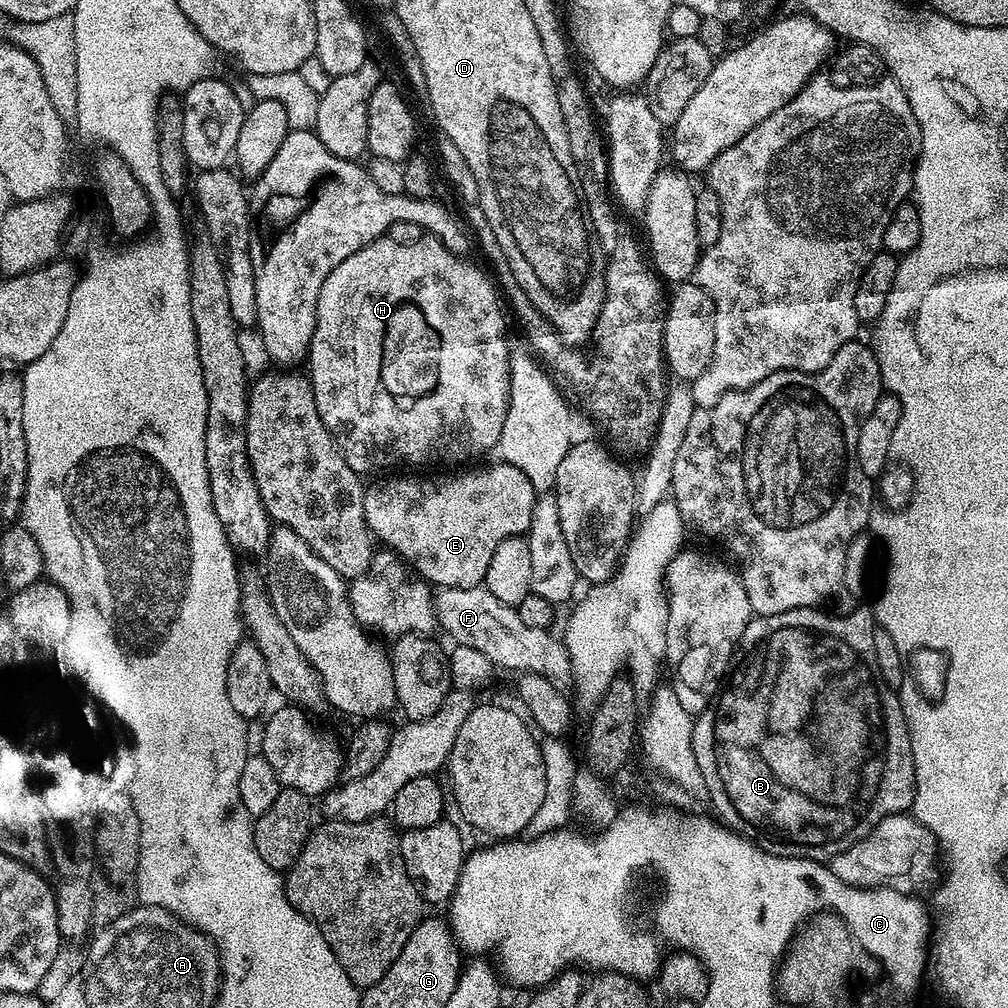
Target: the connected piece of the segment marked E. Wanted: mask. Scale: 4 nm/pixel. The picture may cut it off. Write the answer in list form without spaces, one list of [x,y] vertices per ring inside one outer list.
[[[493,462],[485,472],[464,472],[461,476],[398,476],[363,489],[368,531],[385,549],[403,558],[429,585],[438,588],[476,590],[485,583],[487,568],[499,544],[529,531],[538,497],[534,486],[512,465]]]

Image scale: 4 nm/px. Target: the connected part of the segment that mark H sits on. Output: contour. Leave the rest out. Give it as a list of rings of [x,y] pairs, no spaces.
[[[431,234],[421,235],[419,238],[402,240],[388,240],[389,238],[381,238],[370,242],[366,246],[362,246],[362,250],[358,250],[354,254],[350,254],[350,258],[346,258],[346,262],[338,262],[338,266],[334,266],[334,270],[330,270],[330,274],[326,278],[326,282],[322,282],[322,288],[318,294],[318,302],[316,303],[316,326],[314,334],[311,338],[311,346],[309,348],[308,363],[310,362],[310,370],[308,377],[312,384],[312,393],[315,398],[315,409],[318,410],[319,417],[322,418],[323,424],[335,439],[341,449],[343,461],[352,471],[360,474],[370,474],[372,472],[380,472],[382,470],[395,471],[398,466],[412,466],[414,464],[426,464],[434,462],[439,457],[444,464],[456,464],[470,460],[486,451],[488,453],[495,449],[497,440],[501,436],[503,426],[505,426],[506,409],[510,403],[510,355],[511,349],[508,348],[508,340],[504,337],[504,312],[500,309],[500,300],[496,297],[497,285],[490,279],[489,273],[484,273],[482,269],[475,268],[468,260],[463,260],[463,255],[451,252],[442,241],[437,240]]]

